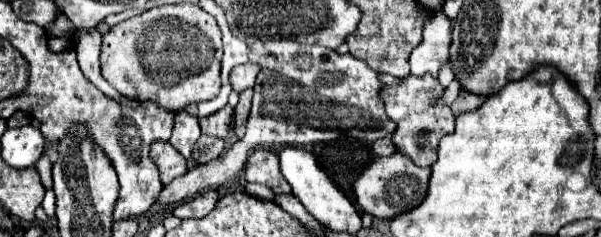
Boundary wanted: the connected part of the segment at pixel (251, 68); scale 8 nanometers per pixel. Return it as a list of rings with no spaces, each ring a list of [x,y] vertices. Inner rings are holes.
[[[248,62],[248,64],[236,66],[236,68],[230,72],[232,88],[234,88],[236,92],[242,92],[242,90],[246,90],[246,88],[252,88],[254,82],[256,82],[256,76],[258,76],[258,64]]]

